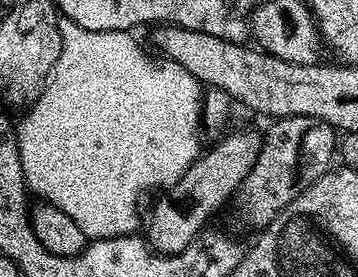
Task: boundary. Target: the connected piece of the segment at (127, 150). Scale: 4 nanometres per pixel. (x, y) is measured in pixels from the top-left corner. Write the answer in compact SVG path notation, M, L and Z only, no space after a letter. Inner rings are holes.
M68 23L63 26L64 47L54 63L52 73L45 83L45 89L41 97L31 105L23 115L24 122L19 122L16 131L16 142L22 159L22 175L29 194L35 195L40 201L49 201L54 207L66 211L78 227L84 229L85 235L90 239L101 241L107 237L126 237L137 232L141 228L142 213L140 217L140 200L147 189L167 190L175 181L182 179L186 171L194 164L196 158L202 152L200 145L200 133L202 134L202 85L194 75L190 75L182 66L164 63L160 66L159 60L151 61L144 54L144 49L135 41L131 32L123 33L88 33L86 27Z

